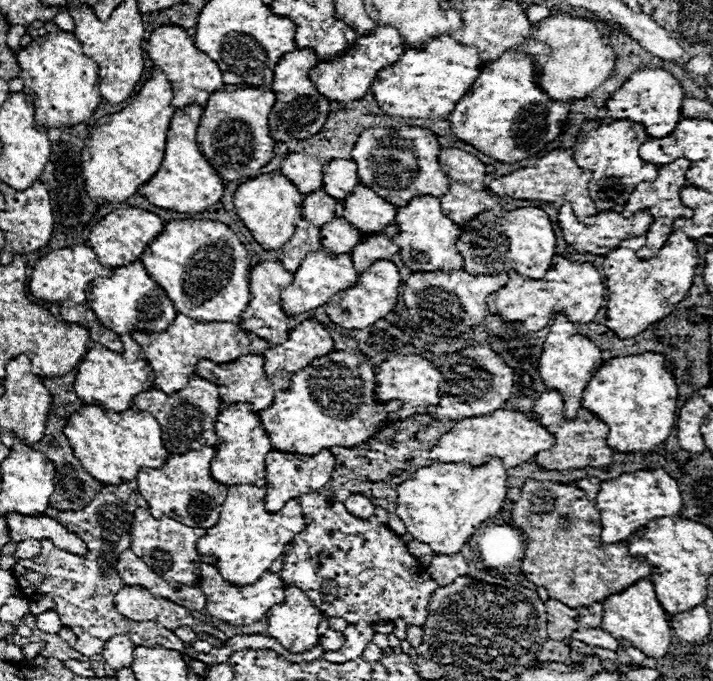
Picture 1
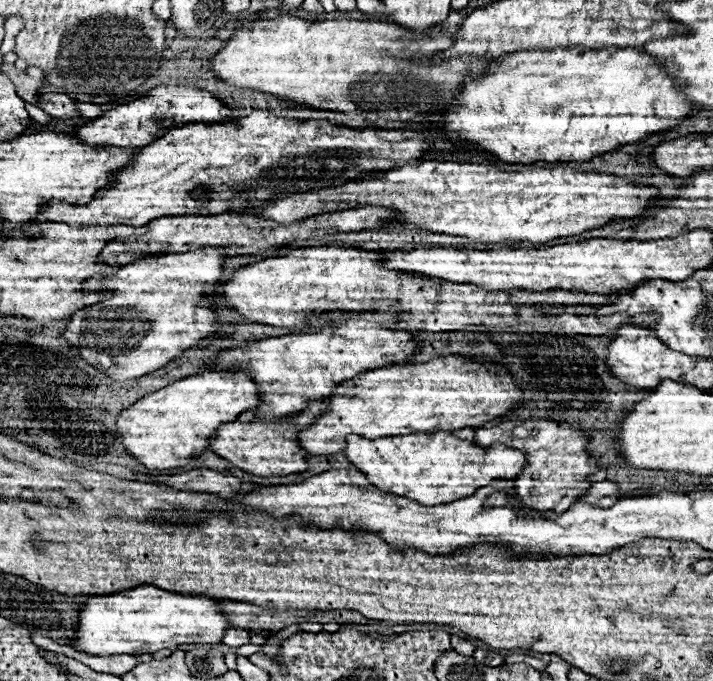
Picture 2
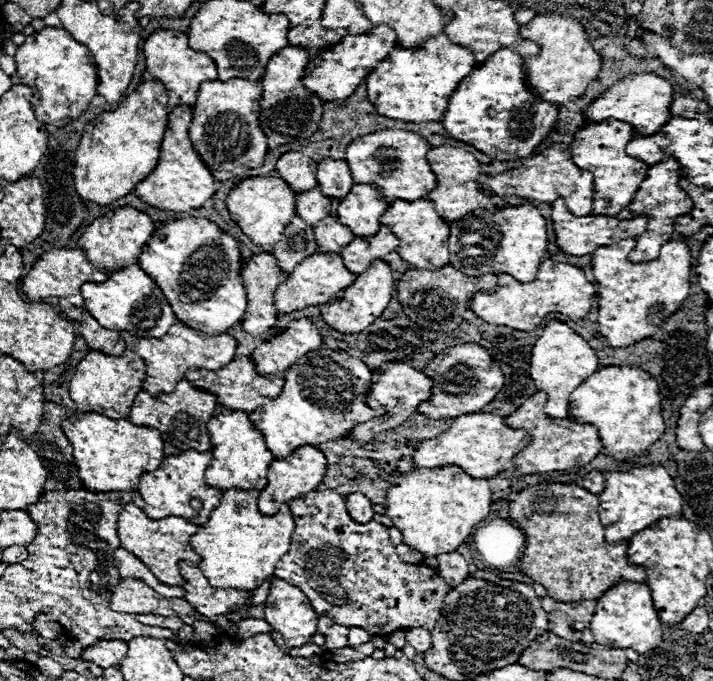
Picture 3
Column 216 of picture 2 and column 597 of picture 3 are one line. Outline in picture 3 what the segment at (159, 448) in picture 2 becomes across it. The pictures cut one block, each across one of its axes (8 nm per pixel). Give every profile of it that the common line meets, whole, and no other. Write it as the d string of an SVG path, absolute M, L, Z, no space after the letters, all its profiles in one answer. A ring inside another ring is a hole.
M604 366L594 372L580 388L576 388L576 392L572 392L570 416L580 424L594 424L600 428L604 454L616 460L638 456L666 432L660 386L654 376L636 366Z

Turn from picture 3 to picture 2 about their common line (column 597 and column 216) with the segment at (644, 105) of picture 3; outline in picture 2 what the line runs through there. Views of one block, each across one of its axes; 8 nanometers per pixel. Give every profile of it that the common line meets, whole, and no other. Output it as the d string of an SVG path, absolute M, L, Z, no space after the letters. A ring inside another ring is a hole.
M162 86L160 92L156 92L154 96L144 96L140 100L116 106L114 110L102 114L100 118L90 120L84 126L78 126L74 130L74 136L86 146L142 148L152 140L164 136L172 128L180 128L192 122L202 122L202 124L222 122L228 118L232 118L232 112L206 90L190 86Z

